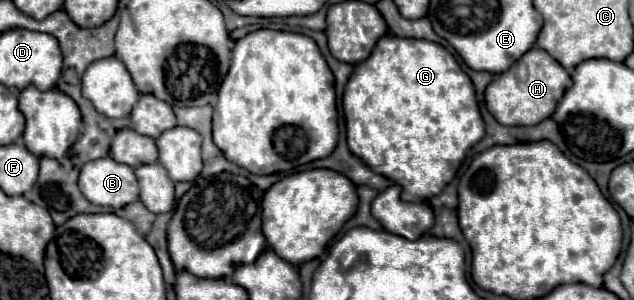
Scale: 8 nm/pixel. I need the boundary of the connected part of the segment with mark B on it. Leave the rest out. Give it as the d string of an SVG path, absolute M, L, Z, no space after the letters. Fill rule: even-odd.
M112 157L88 161L80 171L80 189L84 197L114 211L138 201L138 181L130 165L118 163Z

